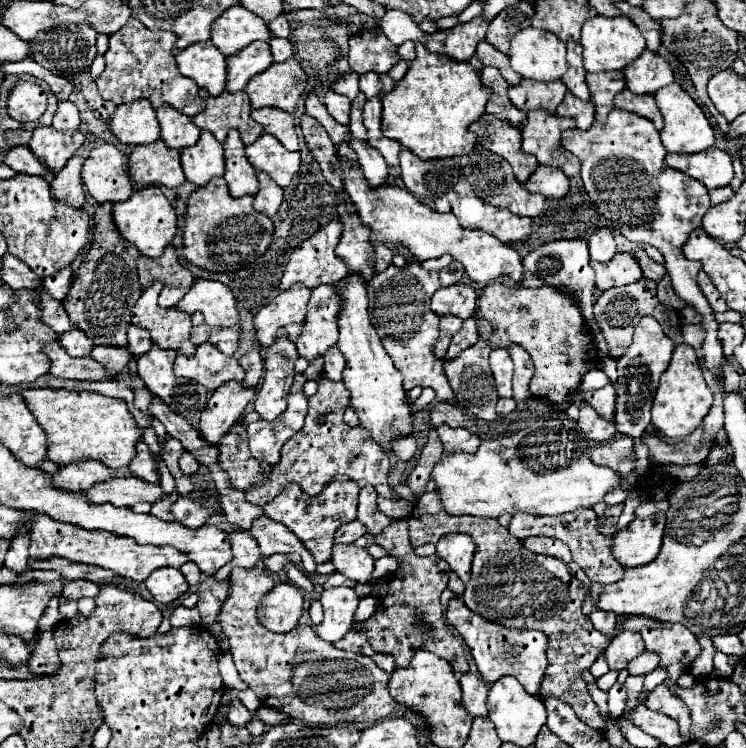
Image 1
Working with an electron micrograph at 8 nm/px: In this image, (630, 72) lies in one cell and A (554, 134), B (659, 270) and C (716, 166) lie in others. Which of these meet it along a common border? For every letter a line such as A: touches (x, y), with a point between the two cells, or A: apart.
A: apart
B: apart
C: apart

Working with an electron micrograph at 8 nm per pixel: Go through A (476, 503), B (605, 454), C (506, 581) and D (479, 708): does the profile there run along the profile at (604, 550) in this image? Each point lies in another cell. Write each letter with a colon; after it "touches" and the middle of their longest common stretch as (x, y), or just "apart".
A: touches (538, 515)
B: apart
C: touches (513, 535)
D: apart

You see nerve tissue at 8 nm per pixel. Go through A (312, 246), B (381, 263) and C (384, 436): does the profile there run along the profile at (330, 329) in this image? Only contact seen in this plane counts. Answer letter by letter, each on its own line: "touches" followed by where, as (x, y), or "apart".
A: touches (324, 283)
B: apart
C: touches (339, 313)

